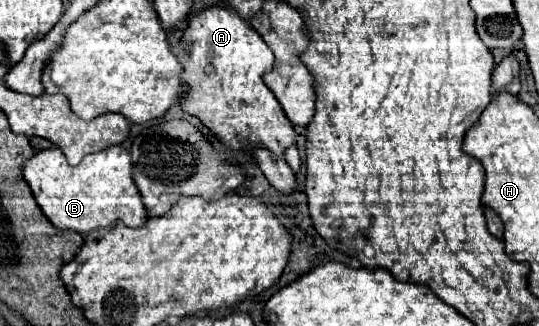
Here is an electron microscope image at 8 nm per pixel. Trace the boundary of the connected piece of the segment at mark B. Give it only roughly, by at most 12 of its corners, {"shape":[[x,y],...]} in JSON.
{"shape":[[121,145],[75,167],[59,147],[23,175],[57,229],[141,227],[143,199]]}

